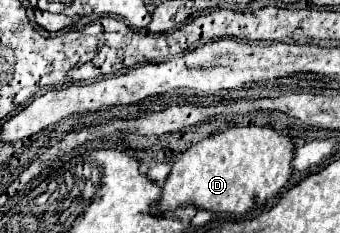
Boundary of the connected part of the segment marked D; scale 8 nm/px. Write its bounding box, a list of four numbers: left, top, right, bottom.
[157,126,293,216]

